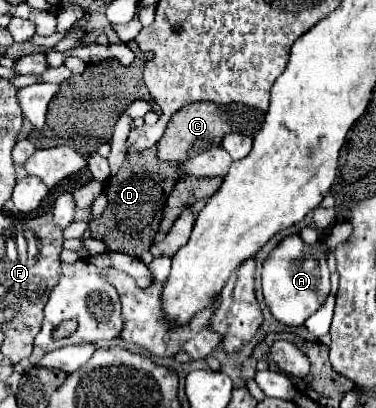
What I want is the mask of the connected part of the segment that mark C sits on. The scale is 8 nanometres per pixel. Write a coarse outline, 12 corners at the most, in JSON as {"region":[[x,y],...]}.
{"region":[[196,102],[174,114],[160,160],[186,160],[230,132],[254,136],[262,110]]}

